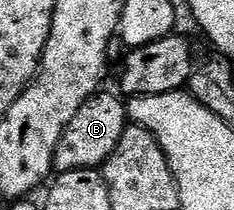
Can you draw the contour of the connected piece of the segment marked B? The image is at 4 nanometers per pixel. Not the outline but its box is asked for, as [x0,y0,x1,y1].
[54,92,128,174]

